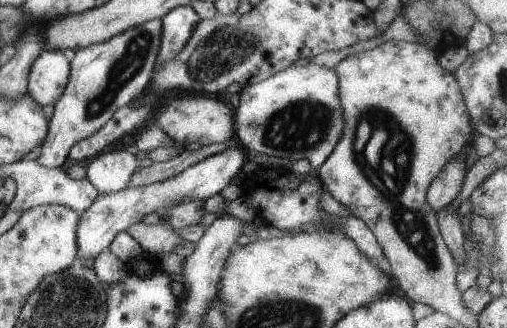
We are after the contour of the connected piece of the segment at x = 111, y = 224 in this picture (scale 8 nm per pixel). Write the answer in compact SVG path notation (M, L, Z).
M233 141L222 152L191 164L189 167L183 168L183 171L178 174L164 180L141 187L123 188L108 194L98 193L89 207L79 213L76 225L76 257L81 260L86 258L93 260L99 255L99 252L107 249L110 241L119 231L127 231L132 223L141 221L141 218L147 213L156 212L171 204L179 203L181 200L205 200L219 193L229 183L231 177L242 168L246 159L245 150Z

